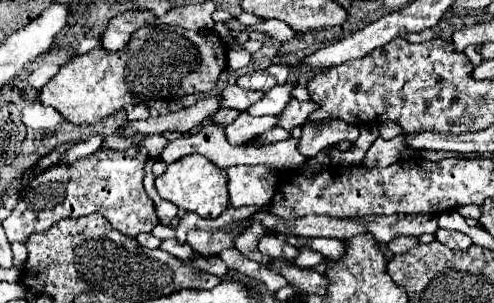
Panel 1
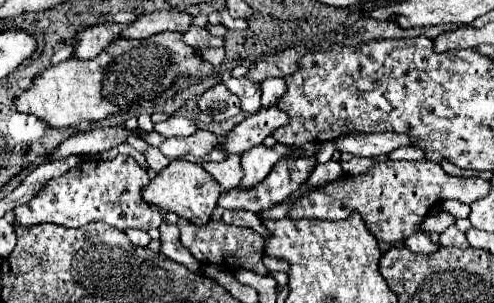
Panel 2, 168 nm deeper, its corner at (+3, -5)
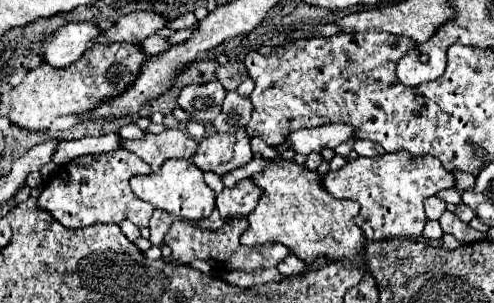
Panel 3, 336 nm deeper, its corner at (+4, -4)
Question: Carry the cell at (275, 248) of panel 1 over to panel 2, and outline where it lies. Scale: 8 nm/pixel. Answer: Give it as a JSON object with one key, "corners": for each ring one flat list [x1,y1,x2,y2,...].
{"corners":[[263,256,263,264,269,272,287,272,287,262,281,258,271,258,271,256]]}

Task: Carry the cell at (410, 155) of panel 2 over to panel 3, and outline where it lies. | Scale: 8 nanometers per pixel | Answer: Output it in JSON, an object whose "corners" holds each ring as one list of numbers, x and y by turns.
{"corners":[[358,139,358,141,354,141,354,151,356,151,358,155,366,155,366,157,384,153,384,149,382,149,378,143,372,143,372,141,368,141,368,139]]}

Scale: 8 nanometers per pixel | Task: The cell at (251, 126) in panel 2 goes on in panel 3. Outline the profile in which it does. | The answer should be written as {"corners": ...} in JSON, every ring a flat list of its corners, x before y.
{"corners":[[240,129,238,133,232,135,214,133,210,137,204,137,198,143,198,151,192,163,200,171,212,171,224,175,232,169,246,165,250,159,252,159,250,137,244,129]]}

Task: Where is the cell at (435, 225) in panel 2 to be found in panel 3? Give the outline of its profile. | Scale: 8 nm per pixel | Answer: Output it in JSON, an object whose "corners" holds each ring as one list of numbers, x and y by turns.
{"corners":[[460,203,460,205,448,205,448,209,450,209,452,213,456,213,464,223,470,223,470,221,476,217,476,213,474,213,468,205,464,205,464,203]]}

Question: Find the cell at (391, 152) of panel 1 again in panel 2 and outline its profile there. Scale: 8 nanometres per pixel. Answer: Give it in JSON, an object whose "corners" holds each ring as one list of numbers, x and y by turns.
{"corners":[[353,158,353,160,349,160,349,162,341,162,341,166,343,166,343,170,347,172,347,174,351,174,351,176,359,176,359,174,365,174,365,172,369,172,373,166,375,166,375,160,373,158]]}

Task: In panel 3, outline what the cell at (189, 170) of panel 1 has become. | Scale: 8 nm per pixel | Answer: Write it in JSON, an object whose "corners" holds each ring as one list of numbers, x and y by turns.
{"corners":[[170,159,156,173,150,173,150,175,134,175,130,179,130,187,132,187,132,191,142,201,148,201,156,209,162,209,162,211,170,213,176,219,186,219,186,221,206,219,214,211,214,207,216,207,214,205,216,193,204,183,202,171,192,161]]}

